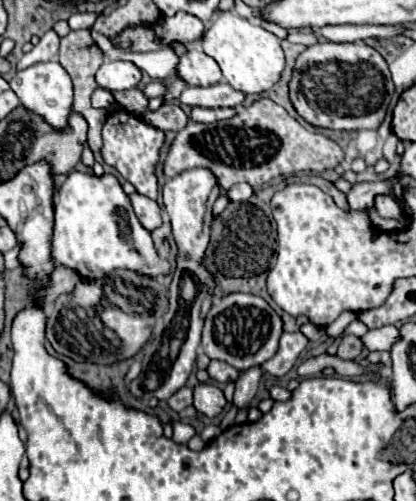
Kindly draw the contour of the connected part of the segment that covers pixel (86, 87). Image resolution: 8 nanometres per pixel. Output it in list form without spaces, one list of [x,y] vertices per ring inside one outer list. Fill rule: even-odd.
[[[81,29],[78,31],[71,31],[68,35],[60,39],[60,51],[58,63],[66,69],[66,73],[70,75],[72,83],[74,83],[74,111],[78,115],[82,115],[86,121],[88,121],[88,147],[92,149],[96,161],[102,163],[100,159],[100,147],[102,147],[102,139],[100,139],[100,131],[102,131],[102,125],[106,121],[106,111],[104,109],[94,109],[90,105],[90,95],[92,91],[98,87],[96,85],[96,79],[94,79],[94,73],[98,71],[98,67],[102,65],[102,53],[100,49],[96,47],[96,43],[90,35],[90,29]],[[70,41],[77,42],[77,49],[70,43]]]

